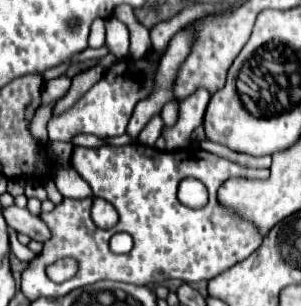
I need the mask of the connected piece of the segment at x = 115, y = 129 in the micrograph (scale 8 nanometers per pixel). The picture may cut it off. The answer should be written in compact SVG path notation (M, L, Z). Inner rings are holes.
M149 52L145 58L141 58L141 62L135 62L135 64L127 60L113 64L107 70L107 74L95 86L91 86L91 90L83 94L69 110L49 120L47 124L49 140L71 142L77 134L95 134L99 138L111 138L111 136L125 134L135 104L147 98L153 90L153 78L155 78L157 64L159 64L159 56L155 52Z

